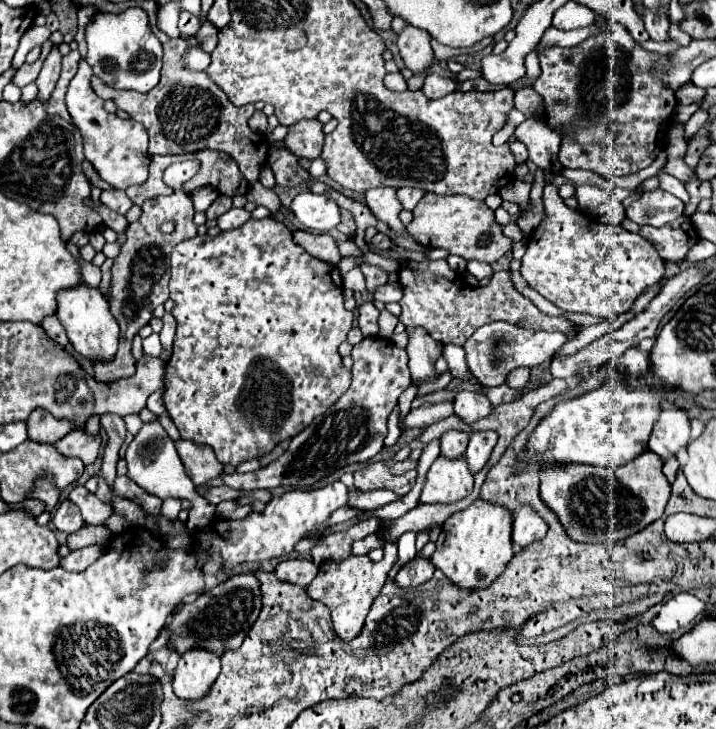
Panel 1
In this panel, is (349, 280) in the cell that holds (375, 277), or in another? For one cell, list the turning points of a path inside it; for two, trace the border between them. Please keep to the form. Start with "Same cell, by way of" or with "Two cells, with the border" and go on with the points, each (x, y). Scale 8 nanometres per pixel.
Two cells, with the border (359, 266), (359, 270), (364, 274), (366, 292)

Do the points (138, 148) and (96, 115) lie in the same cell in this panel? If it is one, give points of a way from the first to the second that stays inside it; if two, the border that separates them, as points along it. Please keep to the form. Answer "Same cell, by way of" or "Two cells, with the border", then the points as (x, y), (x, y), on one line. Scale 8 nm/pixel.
Same cell, by way of (105, 127)

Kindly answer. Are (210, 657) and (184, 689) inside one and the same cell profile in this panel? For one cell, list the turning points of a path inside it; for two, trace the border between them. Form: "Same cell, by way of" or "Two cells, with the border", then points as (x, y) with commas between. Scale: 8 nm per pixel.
Same cell, by way of (198, 675)

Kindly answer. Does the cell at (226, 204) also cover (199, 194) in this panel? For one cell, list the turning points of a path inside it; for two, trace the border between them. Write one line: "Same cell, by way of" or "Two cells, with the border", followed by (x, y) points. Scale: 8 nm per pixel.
Two cells, with the border (206, 212), (208, 207), (210, 207), (210, 205), (212, 205), (212, 203), (218, 198), (219, 194)

